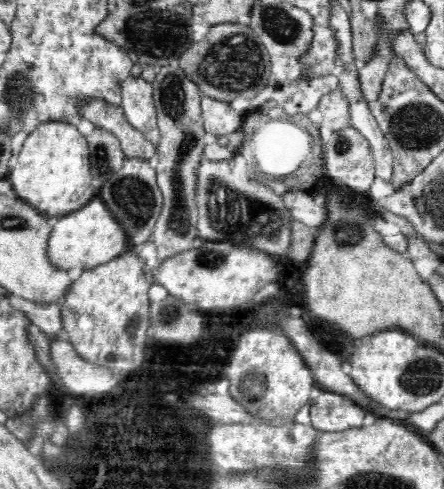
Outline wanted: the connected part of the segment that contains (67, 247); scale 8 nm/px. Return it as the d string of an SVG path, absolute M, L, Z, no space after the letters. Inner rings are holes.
M101 196L91 197L80 209L75 212L67 213L59 219L53 221L54 230L50 234L50 260L60 269L80 268L87 270L95 268L96 265L107 264L114 260L115 256L126 252L130 248L129 233L119 224L119 220L107 208L105 201Z

